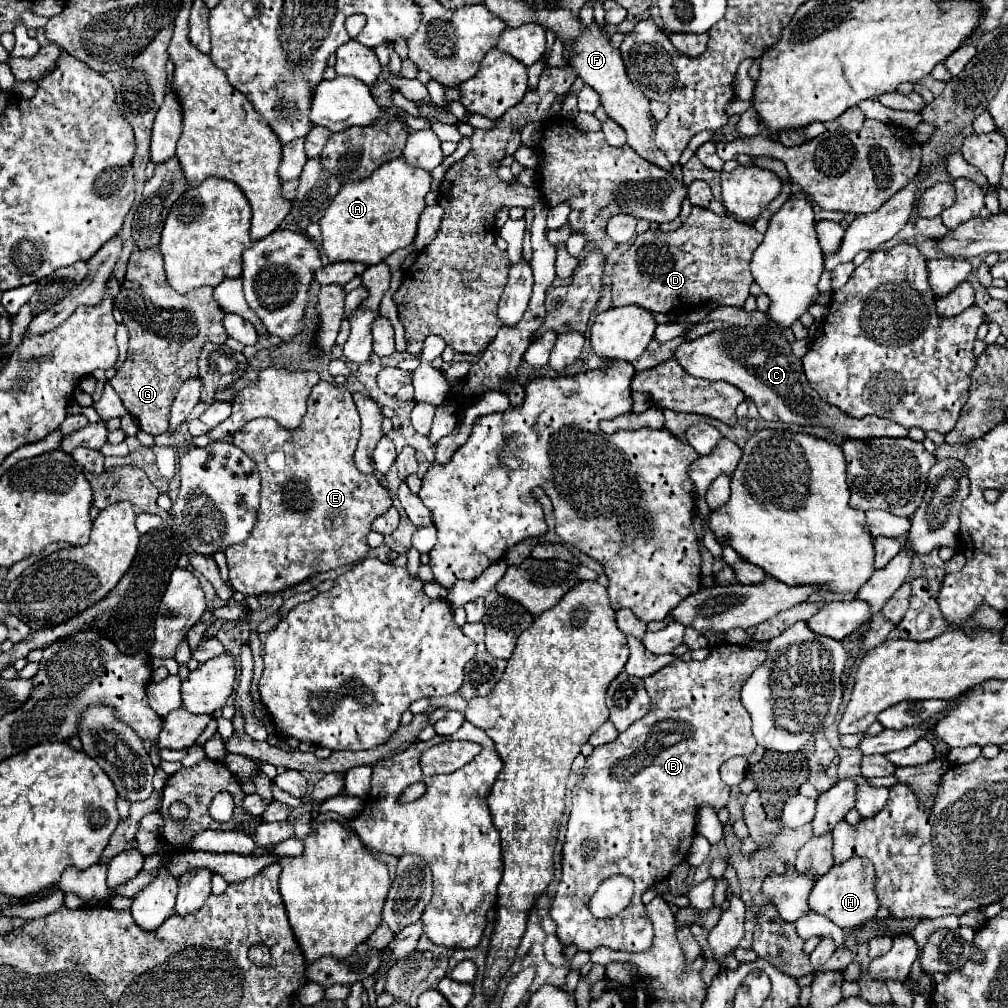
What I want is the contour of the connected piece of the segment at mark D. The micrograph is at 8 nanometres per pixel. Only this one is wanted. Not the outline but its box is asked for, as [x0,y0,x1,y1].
[611,207,763,313]

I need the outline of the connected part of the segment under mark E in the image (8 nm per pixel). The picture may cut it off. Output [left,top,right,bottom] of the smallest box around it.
[225,381,391,595]

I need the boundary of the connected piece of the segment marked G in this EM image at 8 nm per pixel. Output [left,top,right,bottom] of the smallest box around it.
[109,247,227,435]

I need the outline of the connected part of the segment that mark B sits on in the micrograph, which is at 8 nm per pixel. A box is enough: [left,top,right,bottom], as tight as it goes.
[551,643,767,953]

